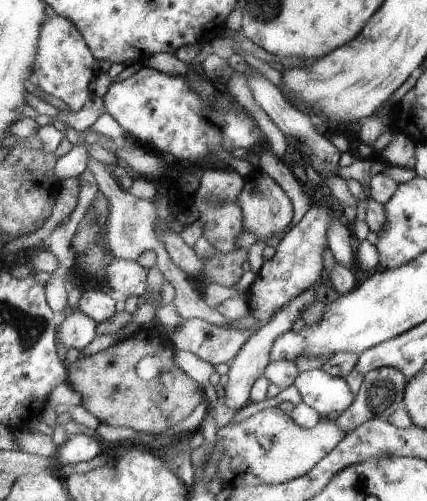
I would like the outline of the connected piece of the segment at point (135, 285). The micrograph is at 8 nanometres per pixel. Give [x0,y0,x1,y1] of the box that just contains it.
[105,256,149,298]

